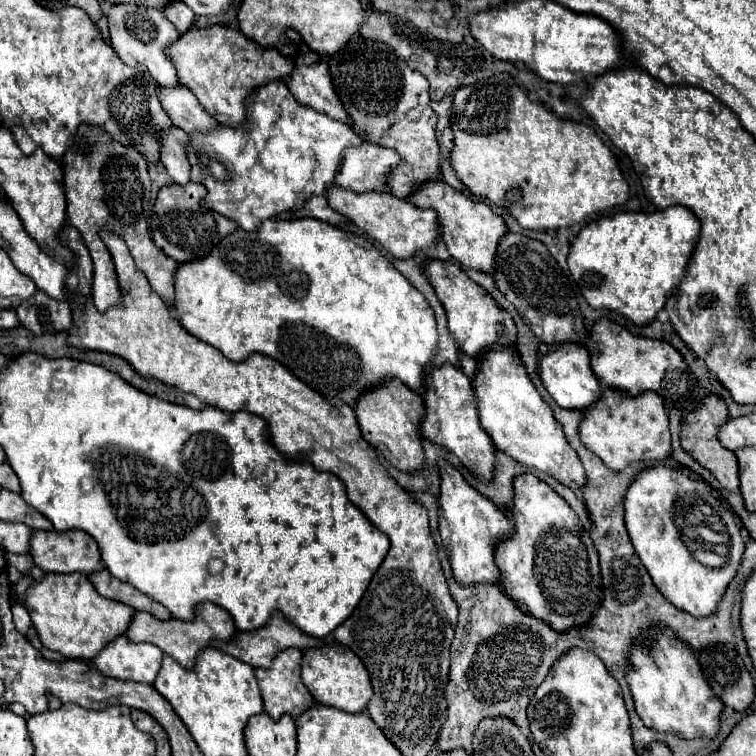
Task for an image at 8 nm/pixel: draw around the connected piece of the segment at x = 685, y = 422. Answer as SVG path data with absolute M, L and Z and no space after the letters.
M707 394L695 410L691 410L683 416L679 438L681 438L681 448L685 452L689 452L703 468L707 468L721 482L721 486L727 492L739 492L739 466L737 466L735 452L727 450L717 438L717 432L725 424L727 416L729 416L729 412L727 412L725 400L719 394Z

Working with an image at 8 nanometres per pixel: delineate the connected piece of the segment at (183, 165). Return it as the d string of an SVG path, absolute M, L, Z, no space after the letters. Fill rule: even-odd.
M161 128L161 162L165 164L171 180L175 184L187 184L189 182L189 162L185 156L185 144L187 134L183 130L173 128Z

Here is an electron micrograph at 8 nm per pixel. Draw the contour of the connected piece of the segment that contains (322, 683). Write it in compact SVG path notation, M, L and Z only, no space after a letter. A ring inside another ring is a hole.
M325 642L321 646L305 650L301 662L301 678L319 704L333 706L343 712L363 712L373 696L369 674L363 662L339 642Z

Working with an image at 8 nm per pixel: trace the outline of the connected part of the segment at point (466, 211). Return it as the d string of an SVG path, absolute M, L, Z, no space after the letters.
M437 178L435 182L427 182L427 186L419 186L419 190L415 190L415 194L411 194L409 200L419 208L433 208L439 214L441 240L445 242L451 258L473 270L493 270L499 238L507 232L507 226L503 218L497 216L485 202L473 202L471 198L453 190L441 178Z

